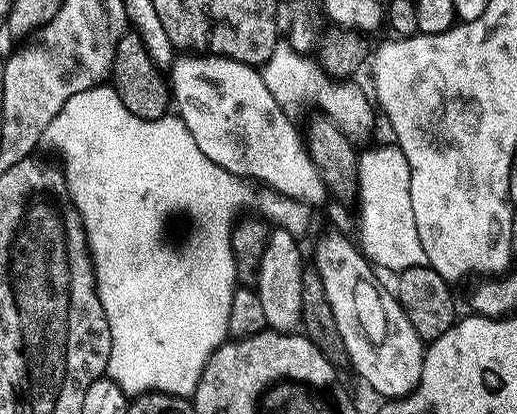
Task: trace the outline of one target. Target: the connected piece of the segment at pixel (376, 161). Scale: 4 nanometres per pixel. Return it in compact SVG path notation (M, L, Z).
M394 150L372 156L359 165L362 202L366 206L366 232L372 235L372 252L376 260L392 276L403 278L429 267L422 234L418 234L418 218L414 214L414 186L410 162Z

